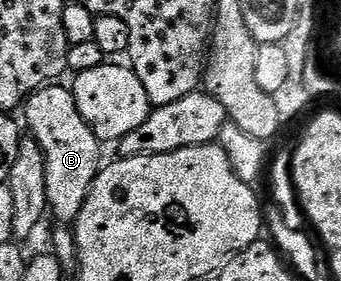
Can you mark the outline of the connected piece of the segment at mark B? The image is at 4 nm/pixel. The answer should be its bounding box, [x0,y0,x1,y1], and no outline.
[21,82,101,226]

